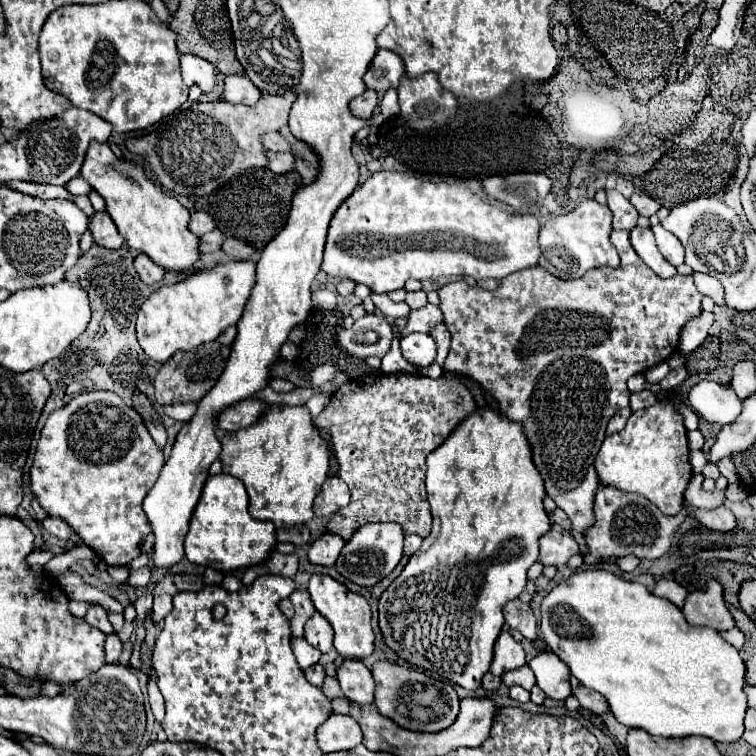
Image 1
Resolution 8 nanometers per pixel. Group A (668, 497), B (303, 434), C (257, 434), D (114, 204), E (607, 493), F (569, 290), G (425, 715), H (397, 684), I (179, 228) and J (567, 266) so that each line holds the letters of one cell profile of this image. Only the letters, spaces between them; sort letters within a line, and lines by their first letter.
A
B C
D I
E
F
G H
J

